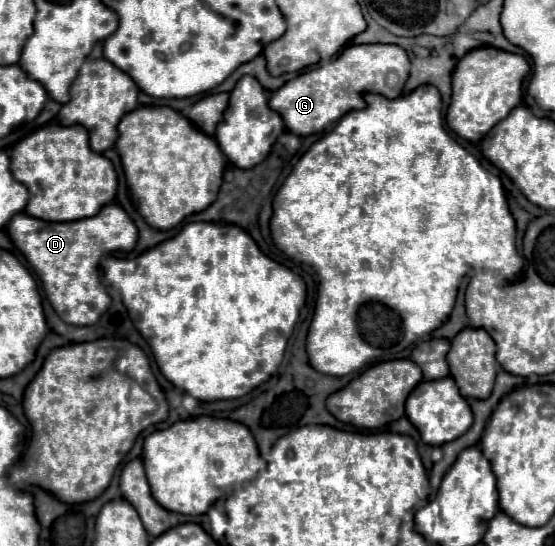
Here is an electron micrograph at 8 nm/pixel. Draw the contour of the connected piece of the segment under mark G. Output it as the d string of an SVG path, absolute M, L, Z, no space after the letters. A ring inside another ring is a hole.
M363 44L345 48L335 60L323 62L321 66L307 70L279 90L273 92L269 106L277 110L289 132L297 136L309 136L325 130L337 122L349 110L361 108L361 94L373 92L385 98L397 98L403 92L409 76L409 58L401 46L393 44ZM393 72L393 84L387 84L387 76Z

